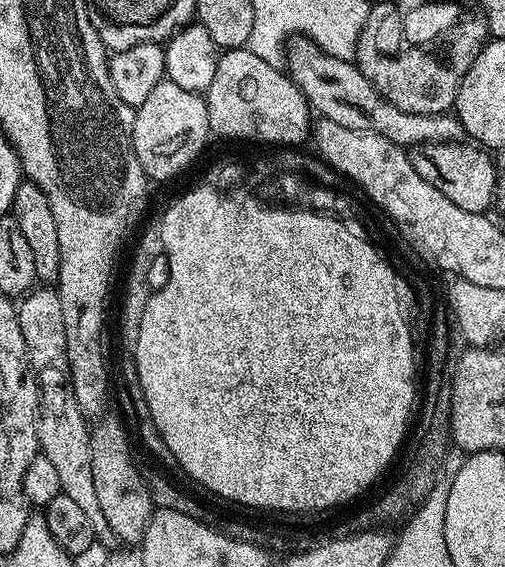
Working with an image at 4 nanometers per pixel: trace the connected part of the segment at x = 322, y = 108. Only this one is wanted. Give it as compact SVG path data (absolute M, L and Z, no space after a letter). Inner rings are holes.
M295 38L285 48L285 68L296 86L303 92L307 103L322 119L337 122L349 130L369 130L389 138L389 142L400 146L436 144L437 142L459 142L464 139L463 124L454 114L426 116L413 114L393 106L393 102L381 95L361 74L358 64L351 60L333 58L306 38Z

